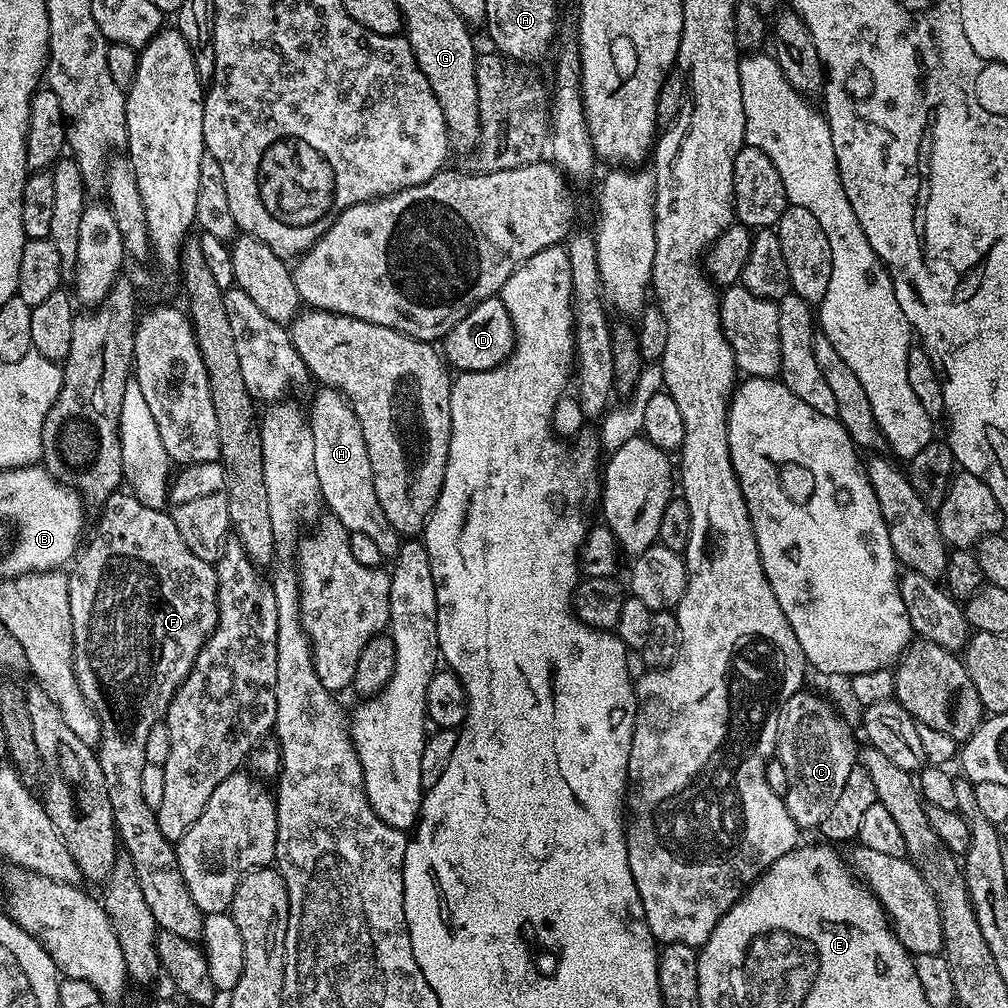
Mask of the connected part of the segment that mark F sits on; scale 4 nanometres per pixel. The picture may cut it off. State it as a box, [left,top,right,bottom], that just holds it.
[67,490,218,942]

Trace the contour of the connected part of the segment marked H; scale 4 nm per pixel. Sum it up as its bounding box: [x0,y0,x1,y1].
[310,386,402,558]

